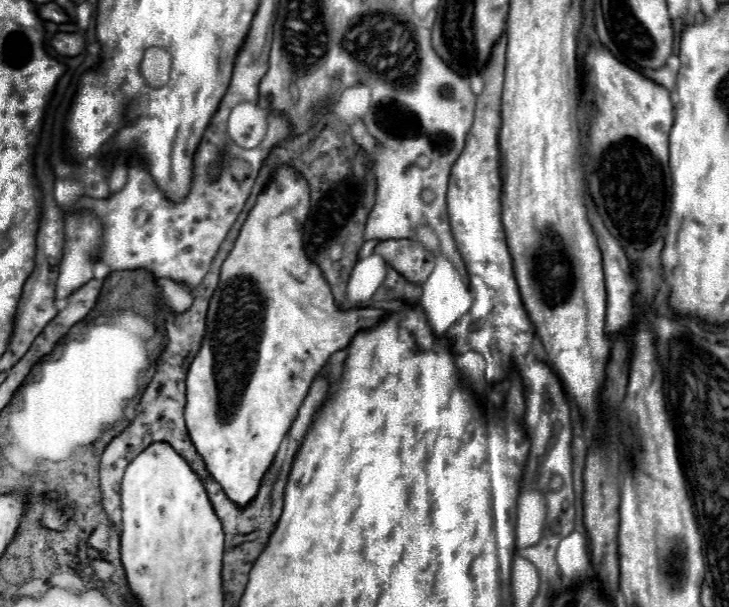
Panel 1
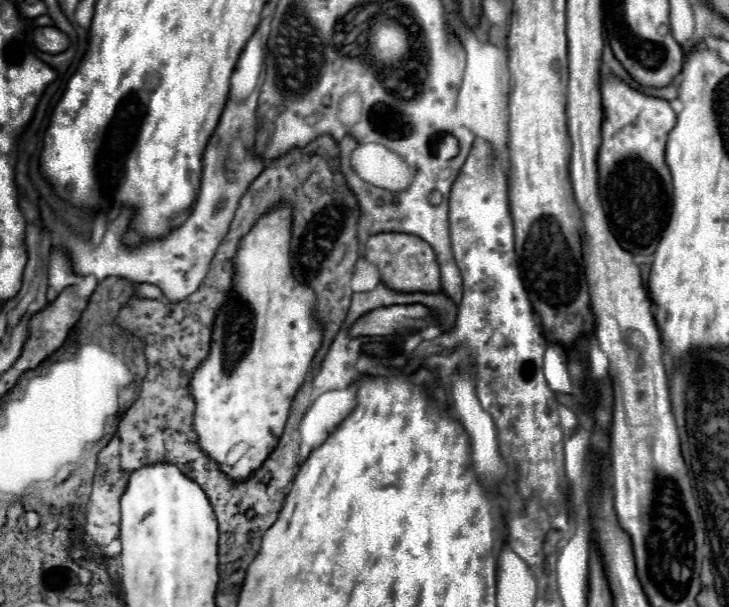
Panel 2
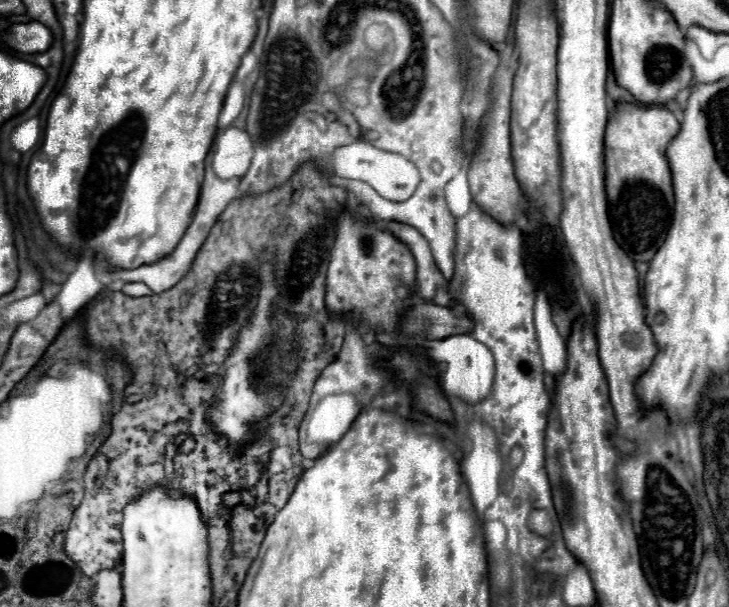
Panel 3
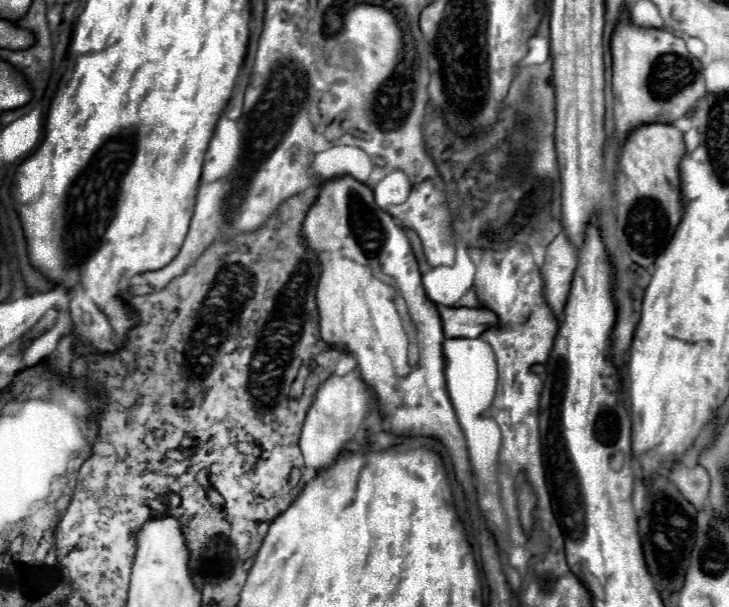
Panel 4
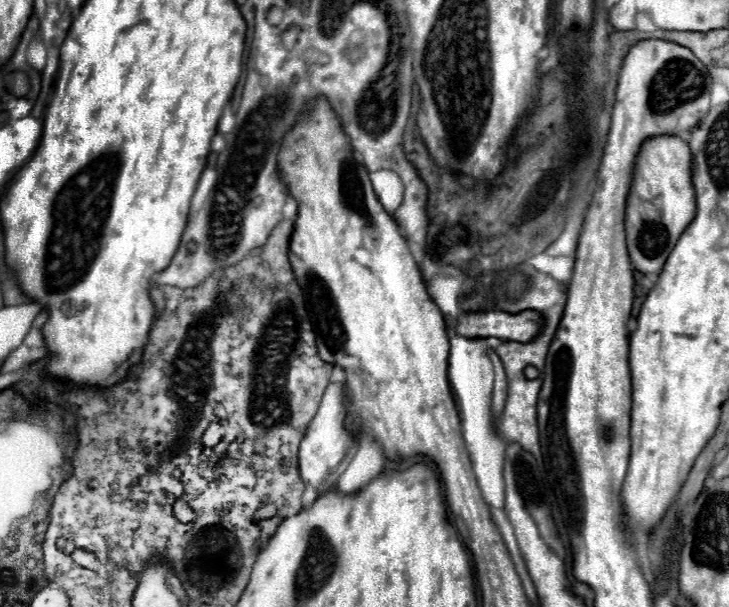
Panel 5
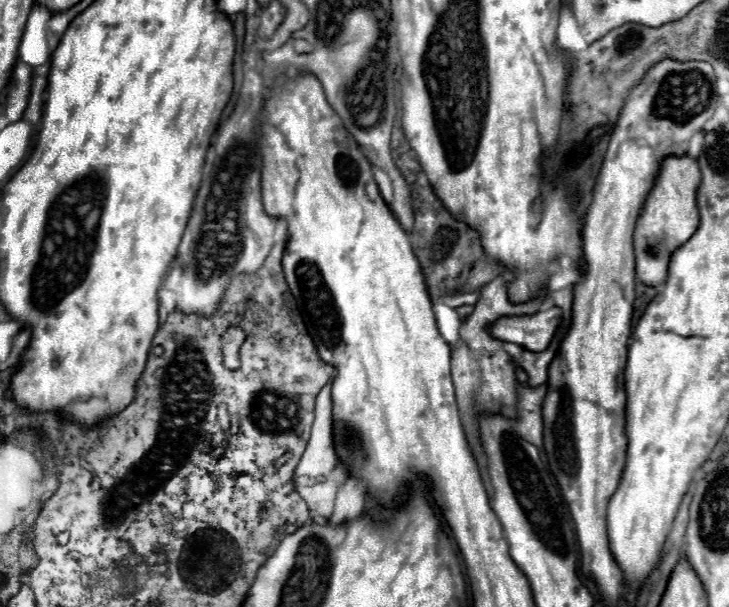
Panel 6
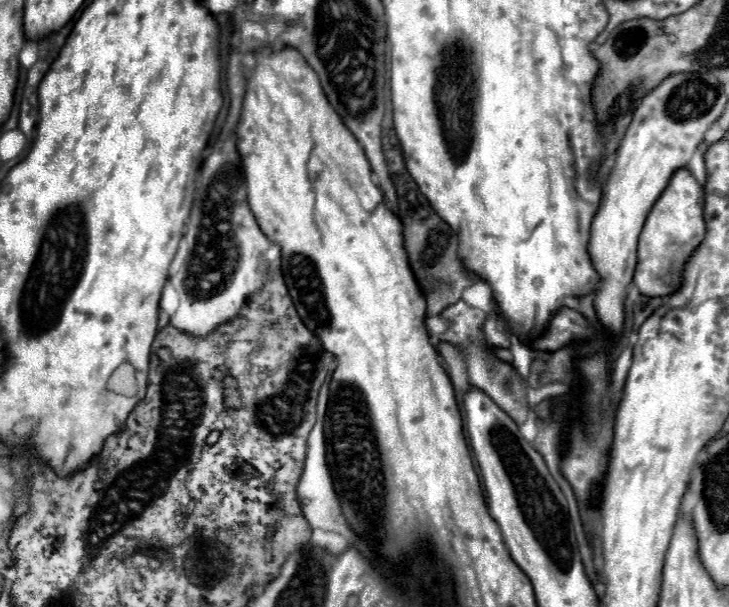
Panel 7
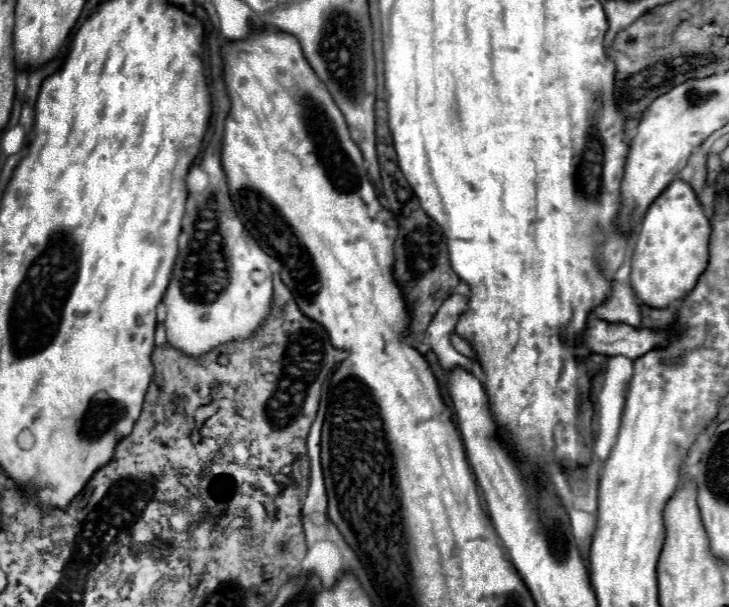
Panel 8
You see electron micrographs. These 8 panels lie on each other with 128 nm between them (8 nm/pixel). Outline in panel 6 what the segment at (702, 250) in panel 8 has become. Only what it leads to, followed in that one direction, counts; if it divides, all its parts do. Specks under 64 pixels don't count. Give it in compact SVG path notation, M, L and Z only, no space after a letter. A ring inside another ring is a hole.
M670 156L664 160L656 186L646 198L642 214L634 230L634 254L636 254L636 278L644 286L662 286L668 278L668 260L680 244L686 244L700 226L696 192L700 186L700 168L696 160L688 156Z

